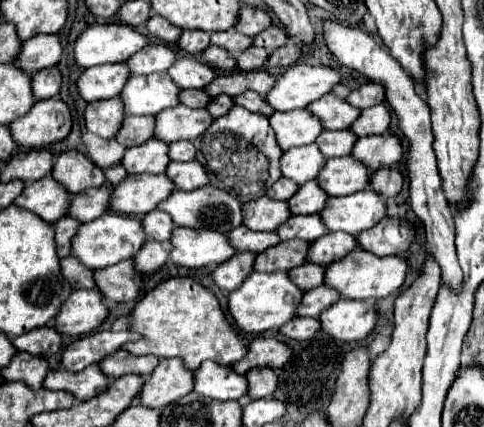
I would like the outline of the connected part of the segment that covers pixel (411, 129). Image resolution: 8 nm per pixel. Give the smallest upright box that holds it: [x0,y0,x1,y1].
[322,20,462,288]

